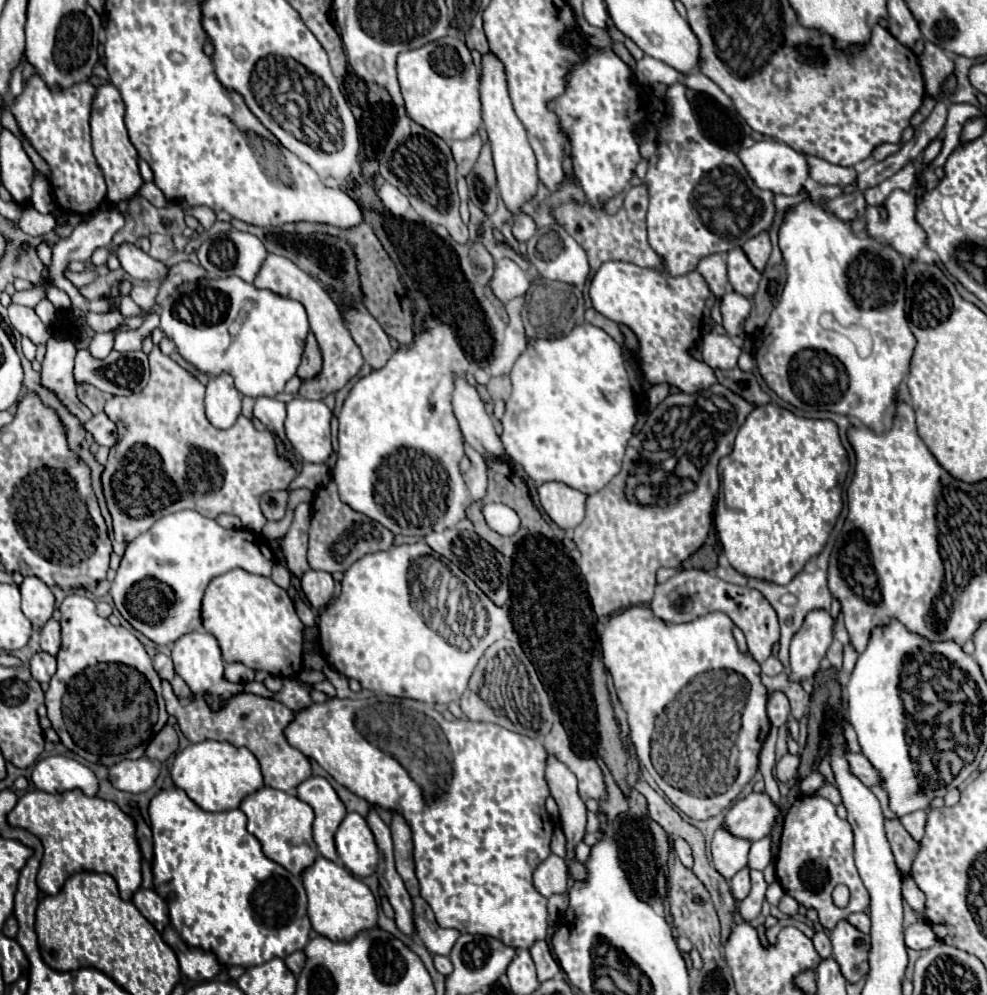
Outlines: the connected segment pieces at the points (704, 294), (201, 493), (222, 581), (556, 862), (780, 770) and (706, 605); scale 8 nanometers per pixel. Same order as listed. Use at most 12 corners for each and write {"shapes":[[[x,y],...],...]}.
{"shapes":[[[601,264],[593,308],[629,326],[651,384],[685,394],[717,382],[689,352],[709,294],[673,278]],[[149,352],[105,404],[101,476],[117,542],[193,508],[261,534],[259,498],[297,476],[243,414]],[[233,568],[201,602],[227,664],[297,676],[303,622],[271,578]],[[551,854],[533,872],[545,898],[567,890],[567,866]],[[785,754],[777,766],[779,782],[789,782],[796,775],[799,757]],[[703,570],[657,584],[651,610],[665,622],[725,612],[757,662],[779,640],[761,592]]]}

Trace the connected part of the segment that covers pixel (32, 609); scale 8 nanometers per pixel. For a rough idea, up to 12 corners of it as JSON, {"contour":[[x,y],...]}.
{"contour":[[37,576],[19,584],[21,610],[43,628],[55,610],[53,592]]}

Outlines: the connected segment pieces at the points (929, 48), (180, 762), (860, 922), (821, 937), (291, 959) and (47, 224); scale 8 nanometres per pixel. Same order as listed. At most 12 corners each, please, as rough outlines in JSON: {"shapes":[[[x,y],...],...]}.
{"shapes":[[[925,42],[921,68],[925,90],[939,98],[953,60],[941,46]],[[203,740],[175,754],[171,780],[207,812],[263,786],[257,758]],[[865,912],[849,914],[847,920],[857,930],[869,934],[871,920]],[[815,932],[813,944],[819,956],[831,958],[831,940],[827,932]],[[303,952],[285,958],[287,968],[297,976],[305,964]],[[25,208],[19,228],[29,236],[45,236],[57,224],[59,210],[39,214]]]}

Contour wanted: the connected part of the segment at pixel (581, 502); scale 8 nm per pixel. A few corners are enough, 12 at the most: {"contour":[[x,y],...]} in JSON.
{"contour":[[545,482],[539,502],[563,530],[585,518],[585,494]]}

